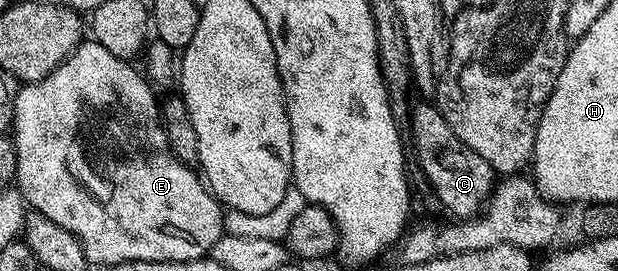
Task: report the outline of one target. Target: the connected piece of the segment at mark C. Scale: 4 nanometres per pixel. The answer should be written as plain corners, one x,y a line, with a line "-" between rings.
422,100
422,103
415,105
413,109
410,111
410,132
409,137
411,139
414,138
414,150
418,153
418,158
416,158
417,165
421,166
422,171
424,172
424,176
427,180
430,181
430,188
431,191
437,196
439,207
444,211
447,210
447,215
453,216
455,219
458,220
469,220
479,214
482,213
484,207
489,203
491,194
494,193
494,188
496,185
496,171
492,169
492,167
488,164
488,160
484,160
484,156
480,156
476,152
472,152
472,148
468,148
468,144
464,144
459,140
456,136
456,132
452,132
452,124
448,124
448,120
444,120
444,116
439,112
437,105
431,104
430,106
428,103
429,101

